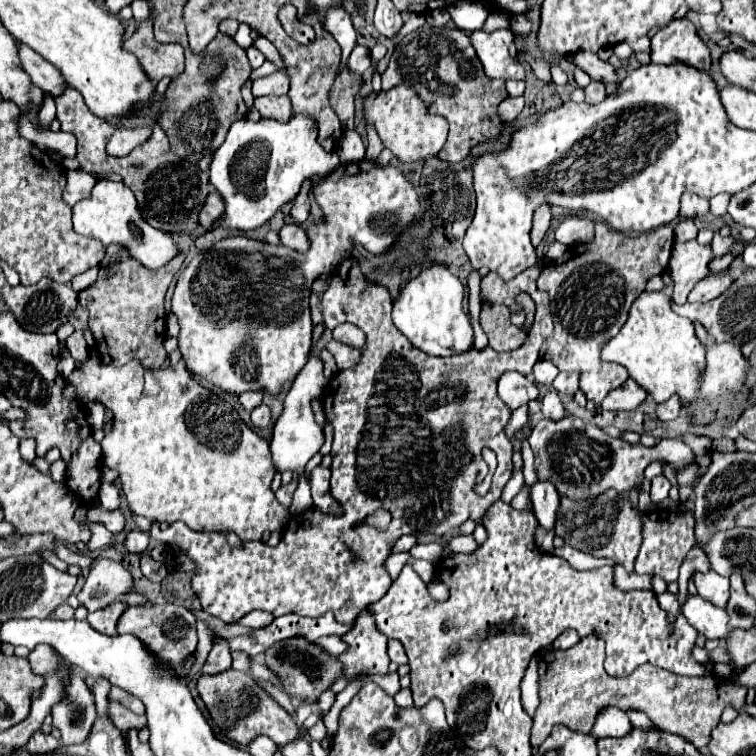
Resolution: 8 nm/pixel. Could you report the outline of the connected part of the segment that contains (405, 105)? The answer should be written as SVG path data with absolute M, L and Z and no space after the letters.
M394 86L388 92L370 92L364 96L362 104L364 120L372 124L382 140L382 144L400 160L400 162L418 162L430 156L436 156L446 142L448 122L438 114L428 114L420 96L408 86Z

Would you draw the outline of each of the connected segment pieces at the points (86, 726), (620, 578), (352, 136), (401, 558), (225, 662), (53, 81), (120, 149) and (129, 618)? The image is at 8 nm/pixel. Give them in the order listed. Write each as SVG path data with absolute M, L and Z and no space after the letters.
M72 674L66 696L52 708L52 726L62 732L62 744L80 744L86 740L94 720L94 696L80 674Z
M614 564L614 586L618 588L618 590L624 590L624 592L628 592L628 590L650 590L650 578L652 576L648 576L648 574L644 574L644 576L638 576L638 574L628 574L620 564Z
M346 130L336 152L338 152L342 164L360 162L360 160L364 160L364 142L356 130Z
M400 552L400 554L390 554L386 560L384 560L384 570L390 574L392 580L398 578L402 566L408 562L408 552Z
M208 656L202 666L202 674L216 674L216 672L224 672L228 668L232 668L230 656Z
M20 44L18 54L26 74L32 78L32 84L36 84L40 90L58 96L66 88L66 82L60 76L60 72L50 62L46 62L40 54L36 54L30 46Z
M138 126L134 130L124 130L118 128L118 132L114 132L114 136L108 142L108 154L112 156L124 156L128 154L132 148L136 148L138 144L142 144L146 138L150 136L150 128Z
M158 602L158 604L140 604L140 606L128 606L126 612L120 616L118 622L118 634L134 634L140 638L152 652L160 654L166 662L180 662L188 654L196 650L198 636L196 636L196 618L190 610L184 606L176 606L170 602Z

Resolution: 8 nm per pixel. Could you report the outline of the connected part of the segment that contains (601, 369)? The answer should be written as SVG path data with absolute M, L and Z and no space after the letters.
M660 226L638 236L624 236L618 232L618 240L614 234L598 230L596 240L582 246L578 252L572 252L570 258L566 260L550 262L548 266L544 266L538 278L538 288L550 294L550 310L554 316L554 334L542 344L540 358L550 360L558 370L578 372L580 390L586 394L588 400L594 400L598 406L610 390L624 384L624 380L628 378L628 372L624 370L624 366L614 362L602 362L600 350L610 338L618 334L618 330L628 318L630 304L640 294L640 290L646 288L646 282L650 280L650 276L662 274L666 270L672 244L674 244L674 230L670 226Z

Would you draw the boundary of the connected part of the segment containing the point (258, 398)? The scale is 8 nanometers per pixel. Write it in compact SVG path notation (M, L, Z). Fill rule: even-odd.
M244 392L238 396L240 398L240 404L250 412L252 408L260 406L262 404L262 392Z

